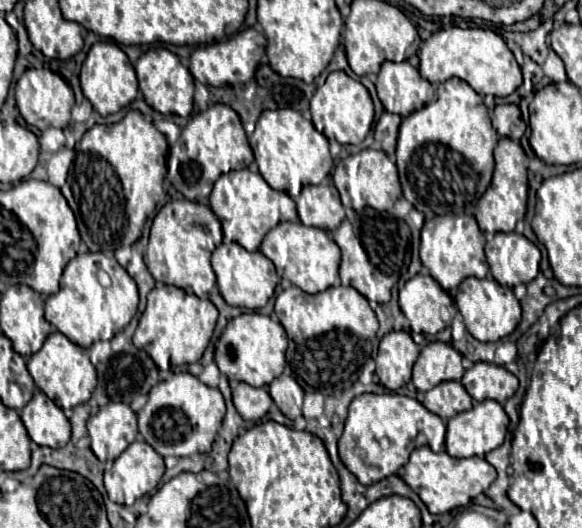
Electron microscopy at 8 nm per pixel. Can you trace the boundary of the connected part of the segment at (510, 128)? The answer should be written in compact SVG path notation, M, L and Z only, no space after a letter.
M500 104L494 108L494 116L492 116L492 124L494 130L500 136L512 138L512 140L520 140L522 134L526 132L526 122L522 120L520 108L514 104Z

